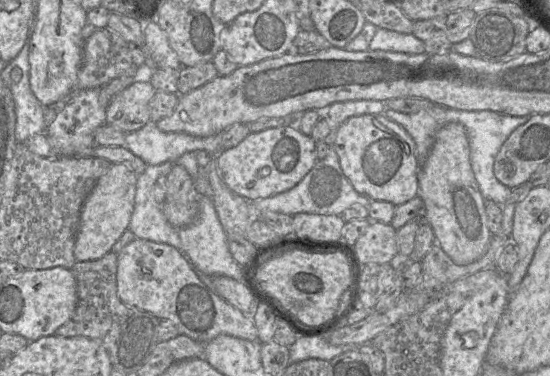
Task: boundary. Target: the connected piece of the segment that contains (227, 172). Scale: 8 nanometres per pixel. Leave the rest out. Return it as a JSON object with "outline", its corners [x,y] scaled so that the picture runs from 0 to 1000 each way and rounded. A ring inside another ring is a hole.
{"outline":[[[525,335],[455,354],[433,386],[395,410],[396,465],[451,535],[487,527],[533,500],[569,447],[578,428],[575,383],[565,362]]]}

